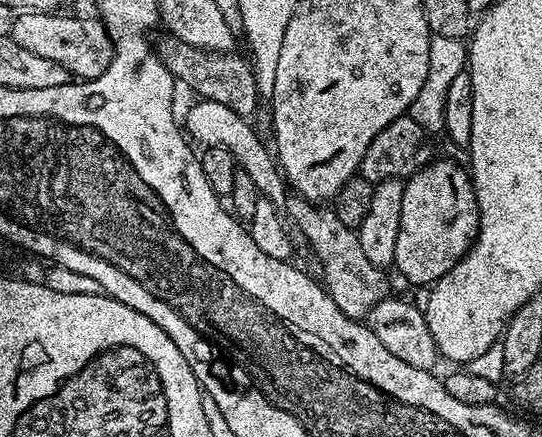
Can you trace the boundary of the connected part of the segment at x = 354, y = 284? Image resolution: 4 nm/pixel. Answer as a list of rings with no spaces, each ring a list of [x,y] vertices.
[[[297,195],[289,198],[285,212],[288,217],[290,213],[292,220],[290,217],[289,220],[307,236],[312,254],[314,253],[315,259],[322,264],[321,280],[324,282],[324,288],[338,304],[340,311],[355,319],[369,315],[374,305],[388,295],[385,277],[387,274],[377,269],[364,255],[357,232],[344,227],[344,223],[340,223],[340,219],[334,214],[333,208],[323,207]]]

